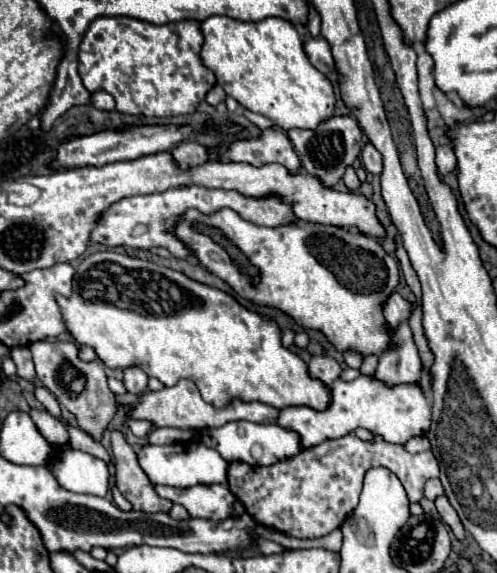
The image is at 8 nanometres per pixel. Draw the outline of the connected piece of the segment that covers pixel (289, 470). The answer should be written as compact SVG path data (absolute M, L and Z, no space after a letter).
M350 433L268 467L232 461L228 465L228 487L258 525L276 529L288 537L316 539L338 529L348 513L354 511L362 491L362 479L372 467L392 467L392 473L400 479L412 503L424 497L424 483L430 477L438 477L438 461L432 451L412 455L402 445L386 443L382 437L364 443Z

